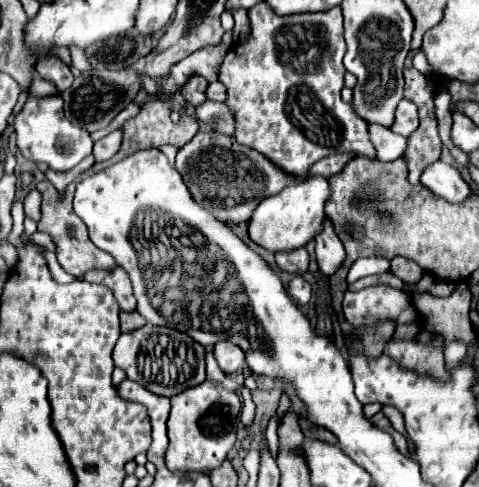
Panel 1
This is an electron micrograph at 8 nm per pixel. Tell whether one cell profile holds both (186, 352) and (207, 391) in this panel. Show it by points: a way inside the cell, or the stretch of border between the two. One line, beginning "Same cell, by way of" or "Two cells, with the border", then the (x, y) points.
Two cells, with the border (170, 399), (172, 396), (176, 396), (176, 394), (180, 394), (180, 392), (193, 388), (207, 380)

